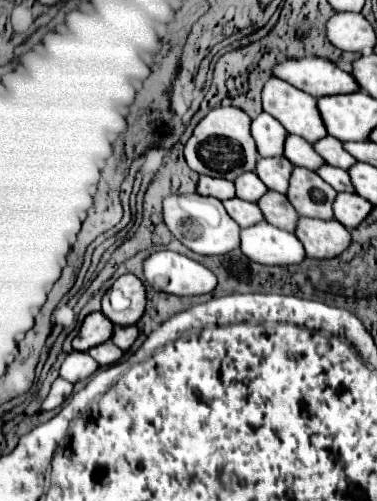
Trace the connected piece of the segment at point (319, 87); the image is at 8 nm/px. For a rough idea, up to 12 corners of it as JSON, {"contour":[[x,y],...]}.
{"contour":[[317,56],[285,58],[273,74],[315,98],[359,88]]}

